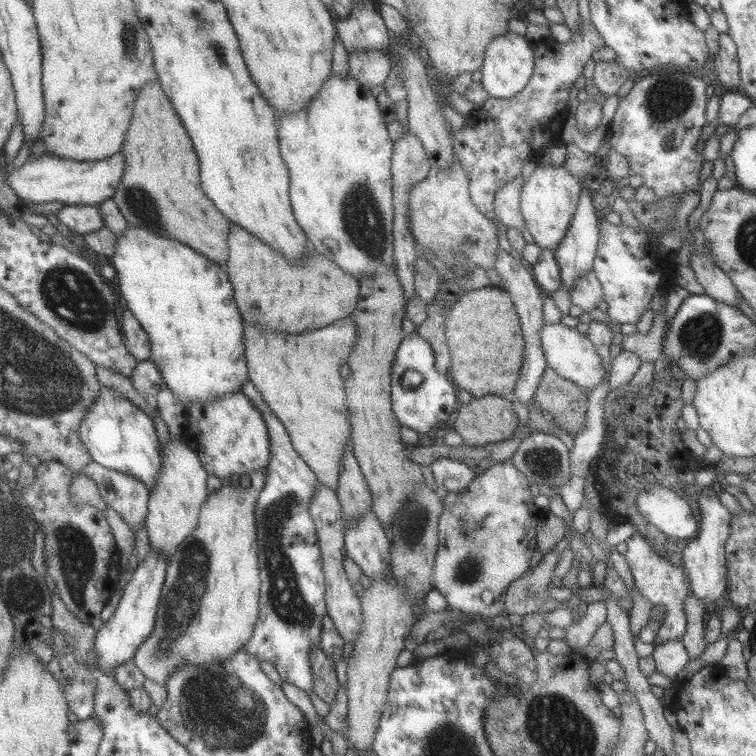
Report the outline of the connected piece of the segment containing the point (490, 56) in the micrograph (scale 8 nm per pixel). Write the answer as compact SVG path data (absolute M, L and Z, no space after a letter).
M507 32L501 36L495 36L485 48L483 64L480 68L482 79L479 81L487 96L496 99L504 99L519 92L529 80L533 72L534 50L533 43L524 36Z

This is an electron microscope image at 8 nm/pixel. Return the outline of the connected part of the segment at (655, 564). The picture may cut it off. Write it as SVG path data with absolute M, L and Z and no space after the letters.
M637 531L626 538L624 546L624 559L629 567L638 594L641 594L652 606L661 606L664 609L665 616L660 620L661 624L651 644L655 646L661 641L680 639L686 629L684 604L686 594L690 589L689 579L685 577L682 566L671 565L667 559L655 554L651 542L646 540L643 535L638 534Z

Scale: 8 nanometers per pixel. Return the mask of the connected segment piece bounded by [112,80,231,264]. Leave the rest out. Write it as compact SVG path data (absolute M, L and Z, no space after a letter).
M157 80L139 89L120 152L125 158L123 175L112 199L127 224L153 233L163 232L215 263L225 262L231 224L201 192L199 162L192 142Z

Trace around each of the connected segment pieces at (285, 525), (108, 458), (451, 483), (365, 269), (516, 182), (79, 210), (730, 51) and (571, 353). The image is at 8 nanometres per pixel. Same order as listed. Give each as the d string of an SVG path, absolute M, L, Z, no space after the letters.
M247 380L241 385L241 391L261 412L269 436L266 479L254 508L260 578L258 616L251 637L242 647L259 662L270 662L282 682L293 684L309 694L313 691L309 649L320 644L319 635L326 613L321 550L308 514L312 493L319 482L292 448L285 427L261 400L261 393L255 389L255 385Z
M110 387L100 389L95 401L87 407L83 421L77 428L80 444L87 450L89 459L104 468L133 476L150 489L160 468L160 448L153 421L131 401Z
M447 458L435 460L429 465L435 479L435 486L441 491L462 491L476 476L465 464Z
M348 72L340 73L336 76L330 74L327 79L323 81L323 84L321 84L315 96L311 97L308 104L305 104L298 112L284 114L284 116L280 117L277 124L278 149L287 167L289 176L288 196L290 206L293 216L297 224L301 227L301 230L305 233L311 248L318 254L323 255L323 257L335 261L345 273L357 277L357 280L361 278L361 275L365 274L387 273L387 268L394 264L392 248L393 204L391 204L391 201L393 201L393 180L390 164L393 141L391 141L387 135L386 124L382 121L381 110L379 110L379 106L377 105L375 96L371 93L371 89L361 85L361 83L355 80L355 77L351 77Z
M515 177L495 192L493 212L496 219L507 228L519 230L525 228L525 222L520 213L521 184L523 184L523 178Z
M97 204L63 205L55 216L69 231L82 235L104 225Z
M719 34L718 44L713 58L713 73L717 75L723 90L736 90L740 86L736 47L727 34Z
M544 323L539 329L539 342L546 360L546 366L552 368L559 376L574 382L584 390L592 390L601 383L604 376L603 362L597 354L591 341L583 333L579 333L575 327L559 323Z

